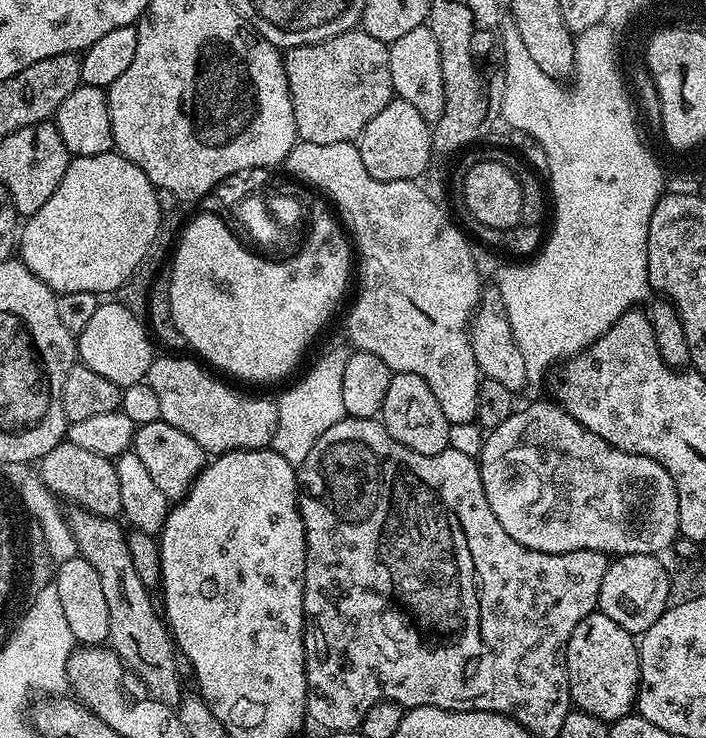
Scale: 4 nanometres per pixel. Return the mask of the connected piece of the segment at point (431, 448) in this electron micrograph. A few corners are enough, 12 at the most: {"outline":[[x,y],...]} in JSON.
{"outline":[[397,372],[378,419],[414,454],[449,448],[450,425],[418,374]]}

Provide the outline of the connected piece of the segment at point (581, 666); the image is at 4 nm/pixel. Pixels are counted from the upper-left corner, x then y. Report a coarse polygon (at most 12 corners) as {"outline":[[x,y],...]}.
{"outline":[[599,610],[570,634],[573,705],[629,715],[637,637]]}

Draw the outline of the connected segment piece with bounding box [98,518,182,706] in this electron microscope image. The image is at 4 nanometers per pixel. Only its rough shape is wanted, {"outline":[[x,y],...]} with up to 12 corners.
{"outline":[[100,522],[107,643],[145,693],[179,705],[178,649],[134,570],[125,525]]}

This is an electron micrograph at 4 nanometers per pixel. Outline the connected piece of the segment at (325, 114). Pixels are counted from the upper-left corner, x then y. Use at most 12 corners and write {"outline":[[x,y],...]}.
{"outline":[[363,30],[283,53],[296,135],[355,141],[393,99]]}

